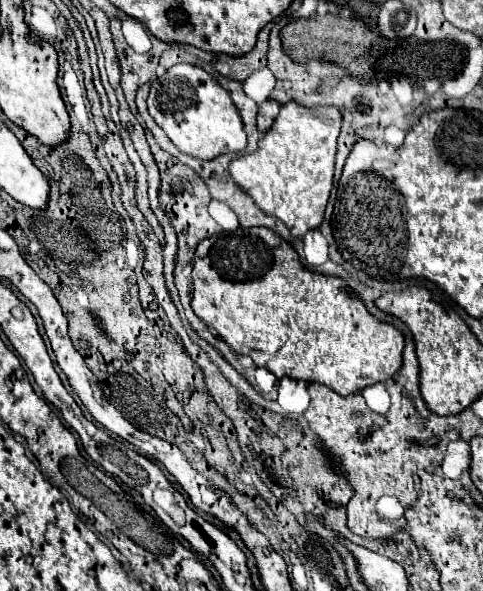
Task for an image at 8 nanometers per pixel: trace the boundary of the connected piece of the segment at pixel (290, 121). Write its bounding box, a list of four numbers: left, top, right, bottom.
[230,101,342,237]

